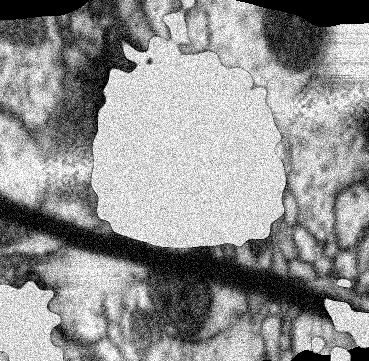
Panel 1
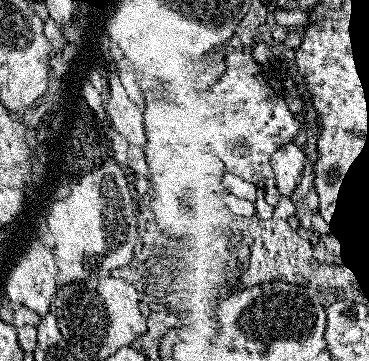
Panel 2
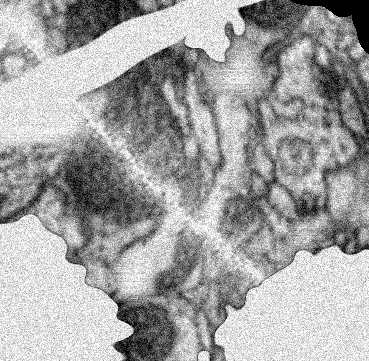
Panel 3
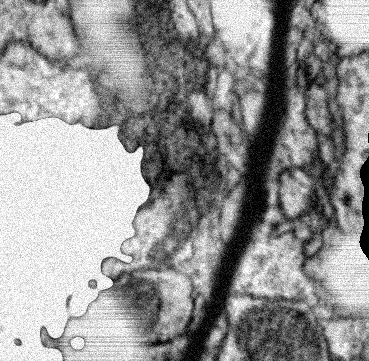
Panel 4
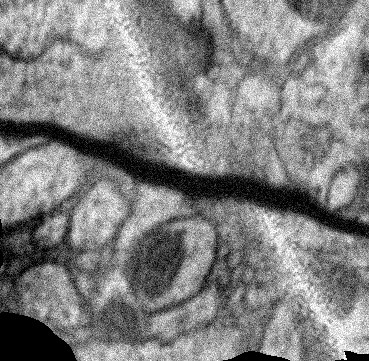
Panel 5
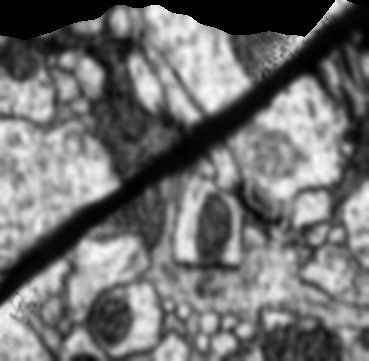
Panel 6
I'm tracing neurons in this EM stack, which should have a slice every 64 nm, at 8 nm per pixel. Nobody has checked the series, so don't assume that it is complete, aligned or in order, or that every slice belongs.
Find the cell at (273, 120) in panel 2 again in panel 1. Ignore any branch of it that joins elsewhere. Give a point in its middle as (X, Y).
(328, 147)

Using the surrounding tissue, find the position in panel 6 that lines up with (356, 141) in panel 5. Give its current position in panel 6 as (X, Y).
(324, 161)

